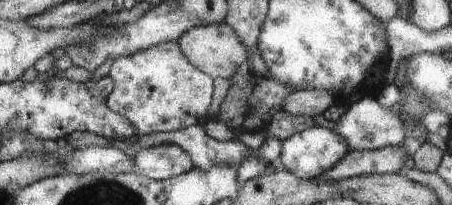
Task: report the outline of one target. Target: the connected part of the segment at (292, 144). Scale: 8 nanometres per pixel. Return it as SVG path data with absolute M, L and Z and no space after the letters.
M313 125L301 132L289 135L281 141L280 159L286 171L299 179L312 179L331 169L349 152L346 140L331 129Z

